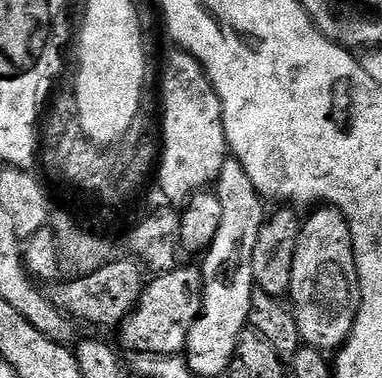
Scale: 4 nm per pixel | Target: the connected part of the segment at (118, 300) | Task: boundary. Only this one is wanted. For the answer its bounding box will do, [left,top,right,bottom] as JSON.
[53,260,145,326]

